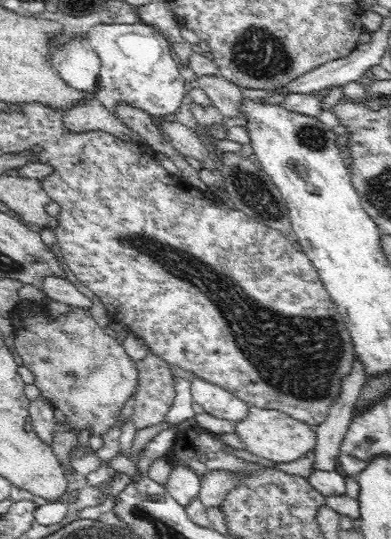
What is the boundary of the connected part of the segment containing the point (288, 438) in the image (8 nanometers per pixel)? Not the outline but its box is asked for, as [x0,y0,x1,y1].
[234,406,317,463]

